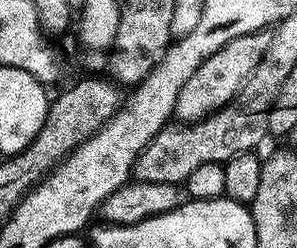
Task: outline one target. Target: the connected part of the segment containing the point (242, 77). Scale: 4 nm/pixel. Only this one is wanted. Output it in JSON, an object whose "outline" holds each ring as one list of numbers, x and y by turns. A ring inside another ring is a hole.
{"outline":[[260,31,247,37,239,37,239,41,231,41,227,49,219,49,219,53,215,53,215,57,211,57,211,61,207,61,207,65,203,65,203,69,199,69,199,73,195,73,195,77,191,77,187,85,183,85,183,93,179,93,177,102,176,118,182,124,199,123,235,101,243,85,251,81,251,73,255,73,263,57,267,57,267,49,271,49,272,40,273,36,269,31]]}

